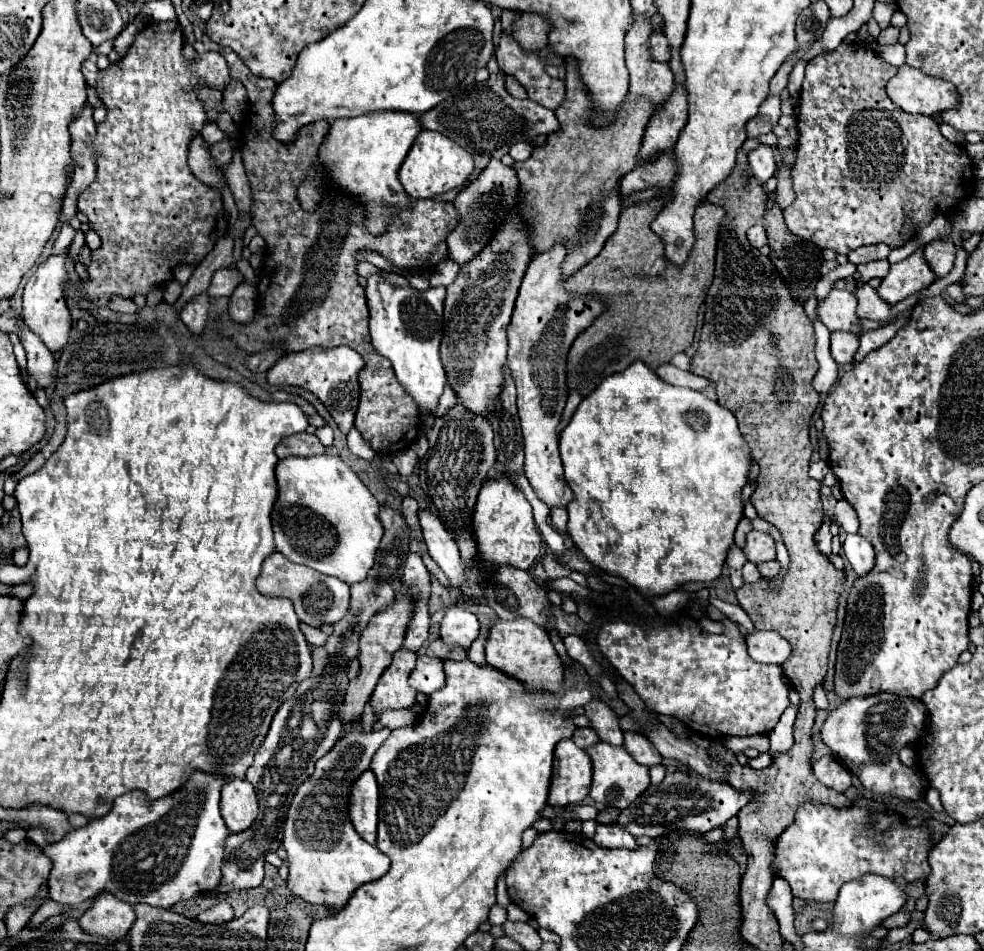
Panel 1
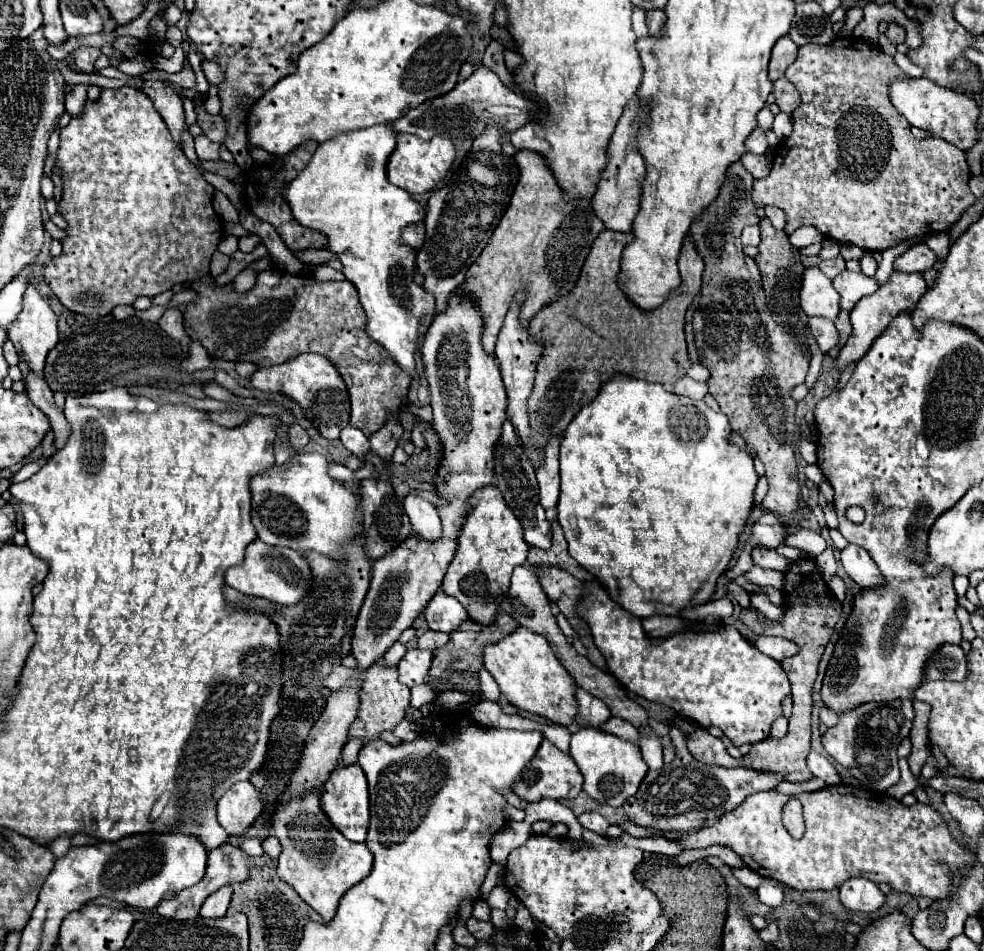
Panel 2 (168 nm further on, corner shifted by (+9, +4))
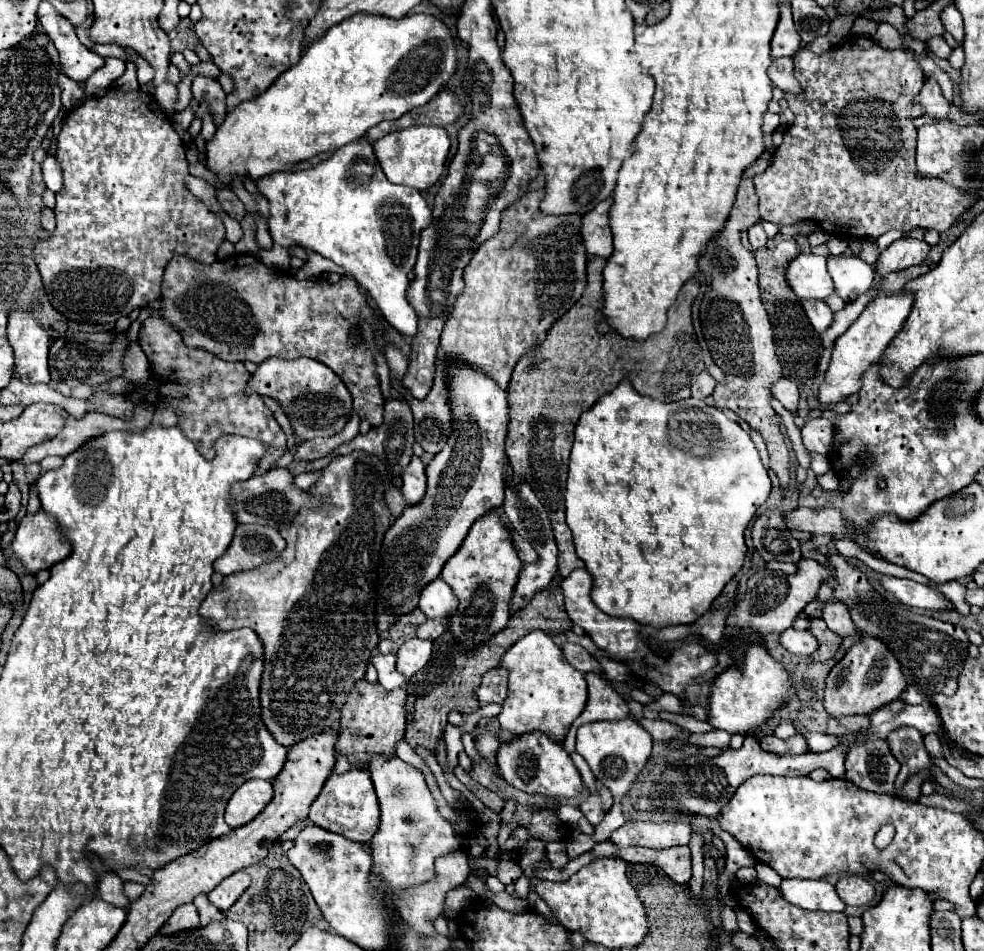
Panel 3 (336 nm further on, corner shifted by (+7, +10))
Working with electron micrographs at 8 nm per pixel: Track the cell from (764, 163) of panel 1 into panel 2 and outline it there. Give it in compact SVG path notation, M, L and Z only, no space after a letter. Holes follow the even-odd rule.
M755 127L751 131L751 135L747 137L745 141L745 147L749 153L755 153L755 155L763 155L767 151L767 139L765 139L765 131L761 127Z

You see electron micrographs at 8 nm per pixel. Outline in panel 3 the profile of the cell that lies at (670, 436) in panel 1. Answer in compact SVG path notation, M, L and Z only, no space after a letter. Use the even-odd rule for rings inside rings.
M619 383L609 395L601 397L589 411L585 411L575 427L575 441L571 449L569 461L569 477L565 491L565 507L567 507L567 525L573 533L575 553L585 563L585 569L593 577L593 603L611 617L619 619L635 619L641 625L651 625L655 629L669 625L691 625L703 613L711 609L711 603L723 591L725 583L731 581L737 571L743 567L747 545L745 545L745 529L753 519L753 513L767 501L771 491L771 479L767 469L761 463L761 457L749 437L735 421L731 421L717 407L709 407L699 399L685 399L677 403L661 403L649 397L637 395L629 383Z

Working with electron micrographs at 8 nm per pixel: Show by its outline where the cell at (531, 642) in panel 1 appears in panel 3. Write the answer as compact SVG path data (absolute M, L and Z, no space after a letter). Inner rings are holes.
M531 631L519 639L503 655L501 665L509 671L509 693L497 715L501 729L509 733L541 731L551 741L563 743L571 723L583 713L587 703L585 675L567 663L561 647L543 631Z

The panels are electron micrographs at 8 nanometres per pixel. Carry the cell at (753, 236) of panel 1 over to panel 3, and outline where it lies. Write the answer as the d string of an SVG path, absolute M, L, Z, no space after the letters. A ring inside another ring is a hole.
M757 223L757 225L751 225L751 227L749 227L749 241L751 241L751 249L753 249L753 251L757 251L757 249L765 247L767 239L769 239L769 237L767 237L767 233L763 231L761 223Z

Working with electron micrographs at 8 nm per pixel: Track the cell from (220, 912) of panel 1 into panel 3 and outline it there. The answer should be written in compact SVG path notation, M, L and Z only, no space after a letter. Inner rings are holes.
M237 871L229 875L227 879L223 879L211 893L207 893L207 897L217 909L227 911L241 897L241 893L249 887L249 883L251 883L251 877L245 871Z

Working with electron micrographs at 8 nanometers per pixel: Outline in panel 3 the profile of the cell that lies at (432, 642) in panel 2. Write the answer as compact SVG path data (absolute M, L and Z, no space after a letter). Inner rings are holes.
M427 619L425 623L421 623L417 627L417 637L421 639L429 639L429 641L435 641L439 635L443 635L447 629L447 625L439 619Z

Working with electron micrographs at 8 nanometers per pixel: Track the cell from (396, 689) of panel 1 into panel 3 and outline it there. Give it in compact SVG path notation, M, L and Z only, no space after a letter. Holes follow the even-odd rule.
M363 679L355 683L355 691L349 693L341 715L335 753L345 755L351 769L369 771L373 755L383 755L385 759L395 757L395 745L405 733L405 691L385 691L379 683L371 685Z

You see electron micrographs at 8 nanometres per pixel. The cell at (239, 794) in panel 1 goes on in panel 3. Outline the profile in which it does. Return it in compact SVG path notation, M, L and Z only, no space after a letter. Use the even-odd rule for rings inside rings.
M251 779L243 783L227 803L225 809L225 823L229 827L239 827L253 821L273 799L273 787L269 781Z

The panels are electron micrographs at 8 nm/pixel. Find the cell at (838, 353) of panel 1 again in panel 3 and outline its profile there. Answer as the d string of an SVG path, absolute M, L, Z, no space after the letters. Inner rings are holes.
M801 299L801 305L803 305L803 309L805 309L805 313L807 313L807 317L809 317L809 321L811 321L811 325L817 333L823 333L831 325L833 311L829 309L829 305L825 301L821 301L821 299Z

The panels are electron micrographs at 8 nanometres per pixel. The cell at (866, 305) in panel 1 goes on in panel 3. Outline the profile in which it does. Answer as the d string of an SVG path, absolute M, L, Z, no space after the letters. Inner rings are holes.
M829 255L827 265L829 265L829 273L833 277L833 283L835 283L835 291L847 303L855 301L859 295L867 293L873 287L875 271L871 265L867 265L859 257Z

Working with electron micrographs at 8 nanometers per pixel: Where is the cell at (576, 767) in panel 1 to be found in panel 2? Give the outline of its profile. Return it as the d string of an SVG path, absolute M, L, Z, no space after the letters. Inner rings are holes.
M543 739L539 753L535 753L531 765L523 771L519 785L515 785L515 793L529 803L541 799L573 799L581 793L581 785L583 785L583 775L573 757L567 751L561 751L555 745L551 745L549 739Z

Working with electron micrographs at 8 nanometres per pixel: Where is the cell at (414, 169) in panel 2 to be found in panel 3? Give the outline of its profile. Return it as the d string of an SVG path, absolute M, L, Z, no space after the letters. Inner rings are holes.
M413 125L409 129L389 133L373 143L377 161L383 173L387 175L387 179L393 183L415 187L419 191L429 189L439 181L445 169L449 147L451 147L451 141L447 131L443 127L433 127L433 125Z

